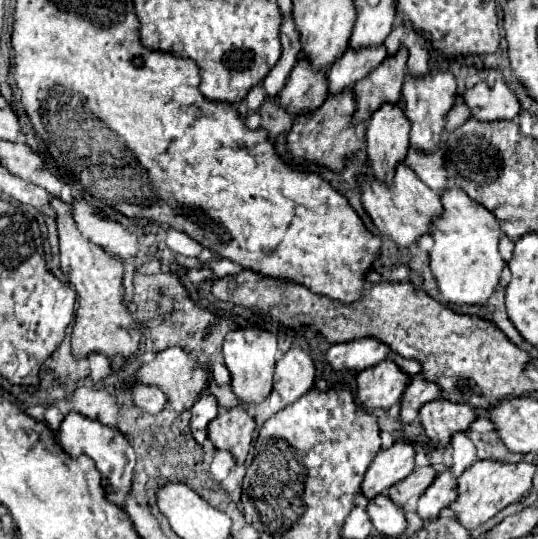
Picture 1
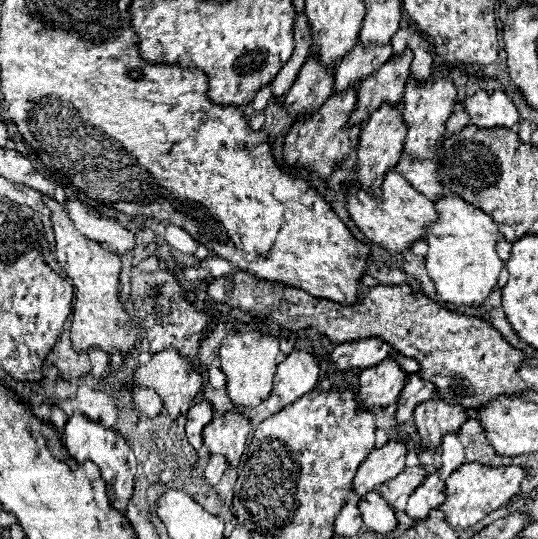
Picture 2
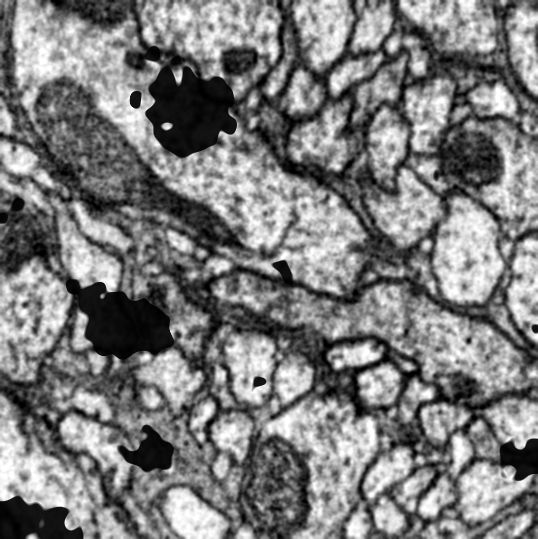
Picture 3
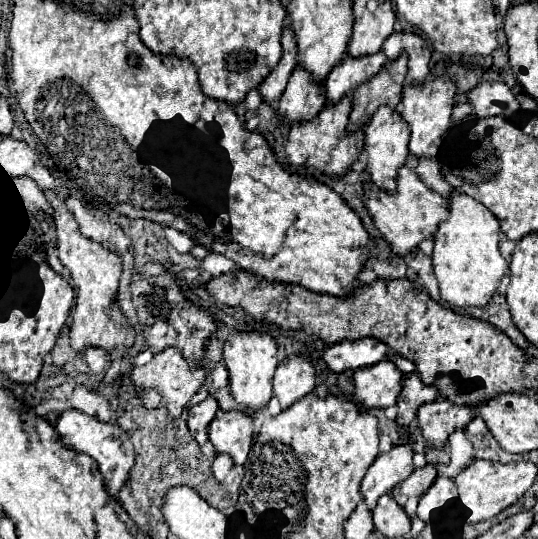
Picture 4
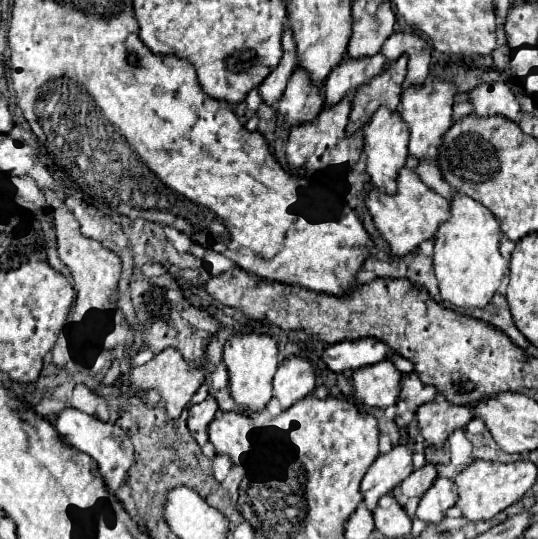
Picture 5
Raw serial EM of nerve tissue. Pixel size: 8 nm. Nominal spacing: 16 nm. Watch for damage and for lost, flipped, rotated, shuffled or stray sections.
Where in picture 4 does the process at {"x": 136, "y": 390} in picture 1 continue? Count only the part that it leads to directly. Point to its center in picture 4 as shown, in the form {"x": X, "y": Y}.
{"x": 151, "y": 399}

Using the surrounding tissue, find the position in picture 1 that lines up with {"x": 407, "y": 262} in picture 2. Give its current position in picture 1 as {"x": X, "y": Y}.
{"x": 413, "y": 258}

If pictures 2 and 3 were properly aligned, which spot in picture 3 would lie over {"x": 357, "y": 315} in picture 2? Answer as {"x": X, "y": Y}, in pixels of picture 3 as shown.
{"x": 354, "y": 313}

